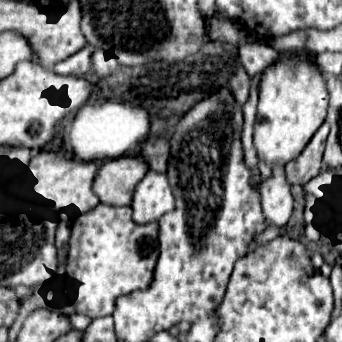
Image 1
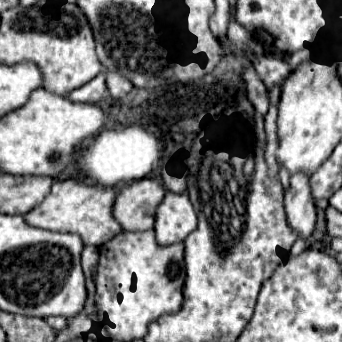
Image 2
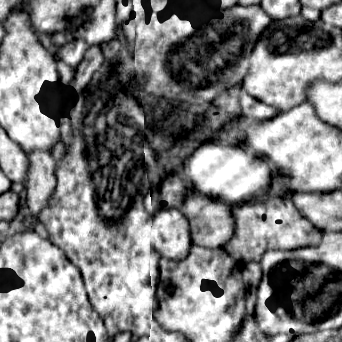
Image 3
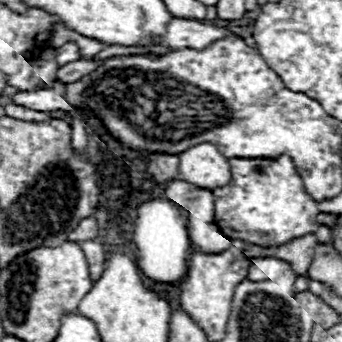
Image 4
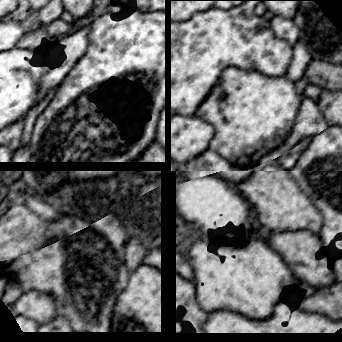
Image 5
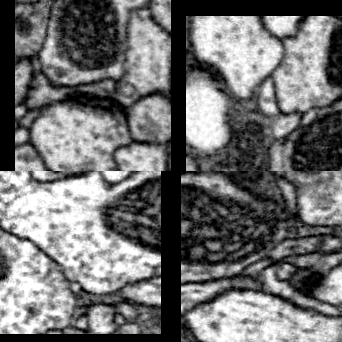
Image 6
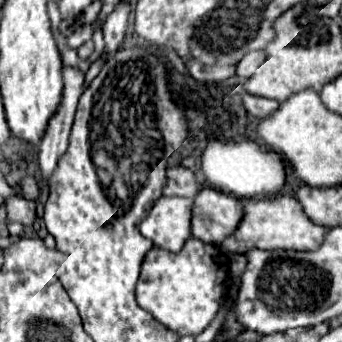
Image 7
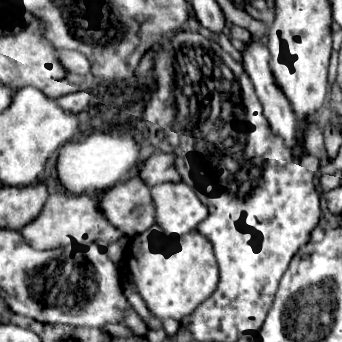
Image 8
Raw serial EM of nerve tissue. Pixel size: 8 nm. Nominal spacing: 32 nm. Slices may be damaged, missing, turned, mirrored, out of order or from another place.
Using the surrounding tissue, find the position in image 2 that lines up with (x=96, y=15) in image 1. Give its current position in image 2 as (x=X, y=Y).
(x=111, y=40)

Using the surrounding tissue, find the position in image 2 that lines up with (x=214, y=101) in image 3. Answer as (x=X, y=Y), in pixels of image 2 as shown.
(x=128, y=85)

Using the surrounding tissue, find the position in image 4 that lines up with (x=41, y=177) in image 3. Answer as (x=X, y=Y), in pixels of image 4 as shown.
(x=197, y=36)

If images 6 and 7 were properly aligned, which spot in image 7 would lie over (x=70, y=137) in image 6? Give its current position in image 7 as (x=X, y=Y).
(x=188, y=297)

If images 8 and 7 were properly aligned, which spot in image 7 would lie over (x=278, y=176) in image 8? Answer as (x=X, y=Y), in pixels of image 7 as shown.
(x=83, y=182)

